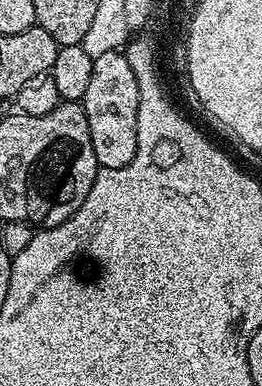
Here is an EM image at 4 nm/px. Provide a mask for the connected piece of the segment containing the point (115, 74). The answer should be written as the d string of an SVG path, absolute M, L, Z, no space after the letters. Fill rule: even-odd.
M115 50L93 58L93 72L82 105L90 124L90 144L94 144L96 165L101 170L126 168L138 152L138 80L130 68L127 53Z

